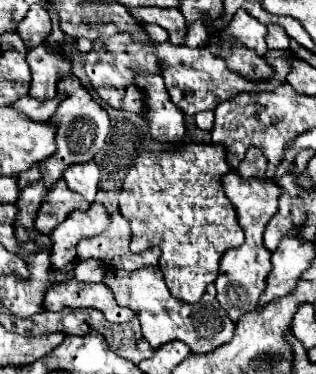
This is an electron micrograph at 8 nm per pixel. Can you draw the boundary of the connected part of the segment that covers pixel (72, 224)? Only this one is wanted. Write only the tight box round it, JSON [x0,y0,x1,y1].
[52,202,110,268]

